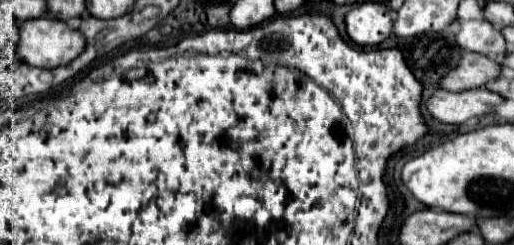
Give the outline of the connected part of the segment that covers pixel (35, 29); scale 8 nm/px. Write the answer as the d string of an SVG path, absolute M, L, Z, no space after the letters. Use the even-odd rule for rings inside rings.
M35 18L27 20L21 24L21 42L19 42L19 52L17 56L23 58L31 66L39 68L57 68L57 66L67 66L73 62L85 48L83 34L79 30L69 28L65 22L55 20L55 18Z

